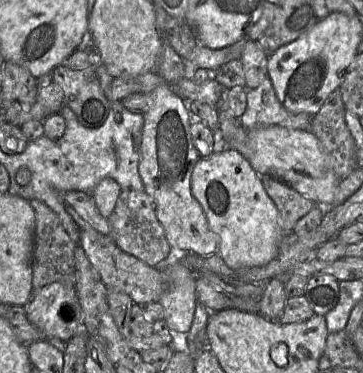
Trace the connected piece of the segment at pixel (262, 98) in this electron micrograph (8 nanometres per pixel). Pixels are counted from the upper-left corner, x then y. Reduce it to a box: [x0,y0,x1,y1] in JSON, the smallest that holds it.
[240,76,312,130]

